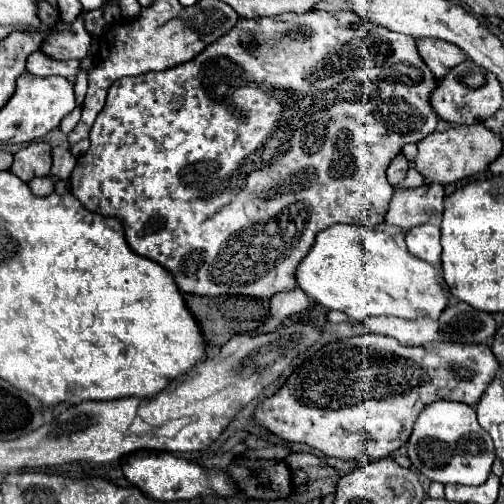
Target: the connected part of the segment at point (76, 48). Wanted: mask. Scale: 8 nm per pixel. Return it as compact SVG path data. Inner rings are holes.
M76 20L70 26L70 30L50 32L40 50L56 60L70 60L70 58L84 60L90 52L90 46L92 46L92 36L86 32L84 22Z

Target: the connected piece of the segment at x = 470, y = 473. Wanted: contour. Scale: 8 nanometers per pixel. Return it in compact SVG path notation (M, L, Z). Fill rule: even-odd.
M434 402L426 406L414 424L410 440L406 444L412 466L426 478L442 484L482 484L496 458L490 434L486 434L476 418L476 410L462 402Z

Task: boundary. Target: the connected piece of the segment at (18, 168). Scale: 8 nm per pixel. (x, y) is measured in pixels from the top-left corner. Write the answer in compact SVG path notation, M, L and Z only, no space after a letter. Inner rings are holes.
M38 142L20 148L14 154L12 172L22 180L28 182L34 176L48 176L52 166L52 146L48 142Z

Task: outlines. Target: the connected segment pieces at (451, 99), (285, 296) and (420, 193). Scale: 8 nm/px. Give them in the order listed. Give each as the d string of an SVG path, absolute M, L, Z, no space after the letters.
M466 60L458 66L454 66L440 82L438 88L432 94L430 100L432 108L440 116L440 120L450 122L450 124L470 124L470 122L480 122L490 116L494 116L500 110L502 104L502 86L496 80L494 74L484 70L482 66L474 64L472 60Z
M294 288L290 292L278 292L270 298L270 320L264 326L260 326L258 330L260 332L274 330L282 322L286 322L290 316L296 316L310 306L312 306L312 300L306 294L302 294L302 290L298 290L298 288Z
M424 184L418 188L396 190L384 222L404 232L428 222L440 224L444 210L444 188L440 184Z

